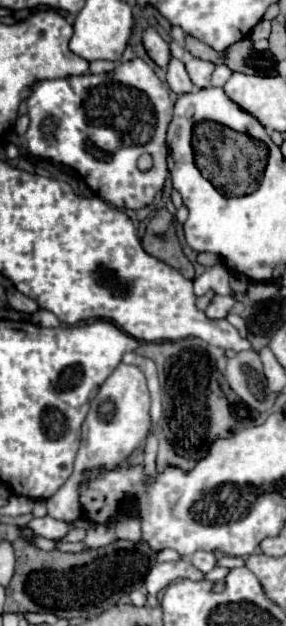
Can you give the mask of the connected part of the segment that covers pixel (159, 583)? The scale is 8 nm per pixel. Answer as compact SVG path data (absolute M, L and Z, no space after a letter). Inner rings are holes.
M168 561L168 563L158 563L150 569L150 575L146 575L146 589L150 595L160 593L166 585L170 585L176 579L192 579L192 581L200 581L204 579L204 575L194 569L194 565L190 561Z

